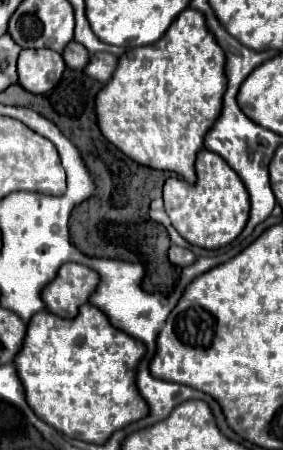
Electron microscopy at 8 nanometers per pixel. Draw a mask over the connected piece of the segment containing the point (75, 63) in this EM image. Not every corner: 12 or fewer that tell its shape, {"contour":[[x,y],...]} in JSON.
{"contour":[[72,40],[62,52],[64,64],[84,70],[88,52]]}

